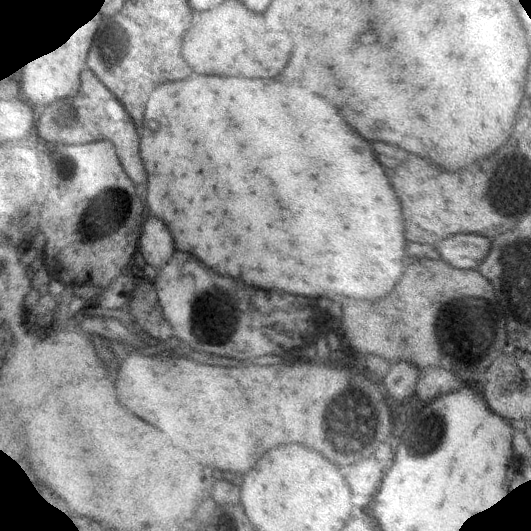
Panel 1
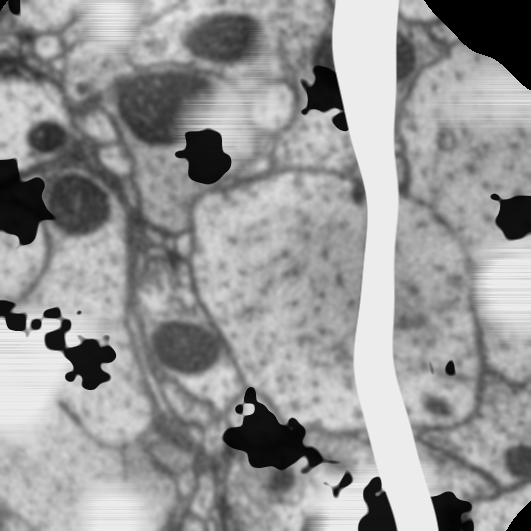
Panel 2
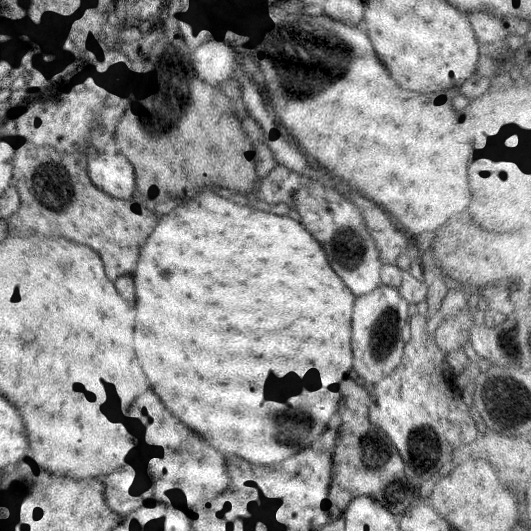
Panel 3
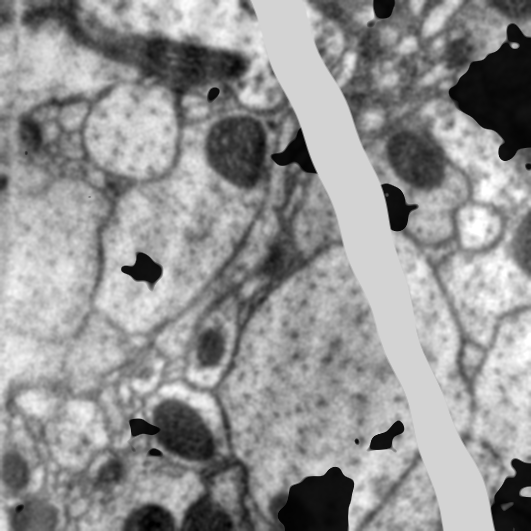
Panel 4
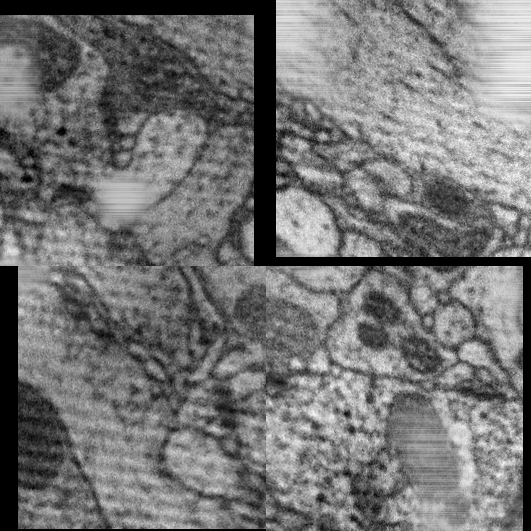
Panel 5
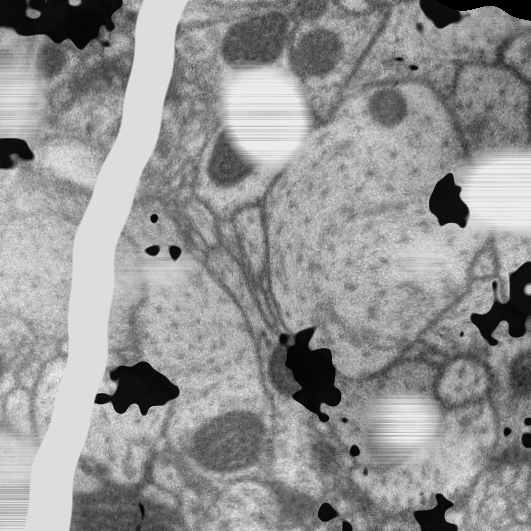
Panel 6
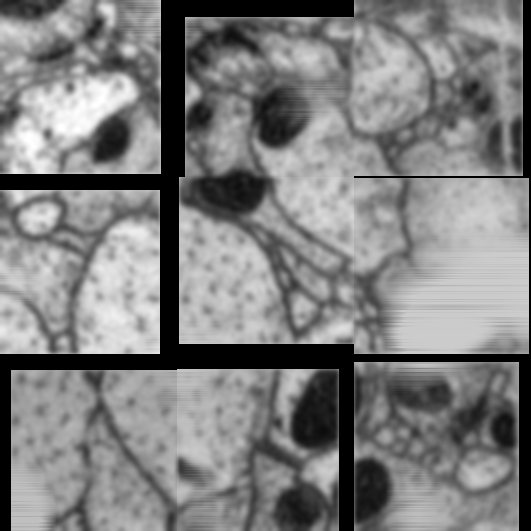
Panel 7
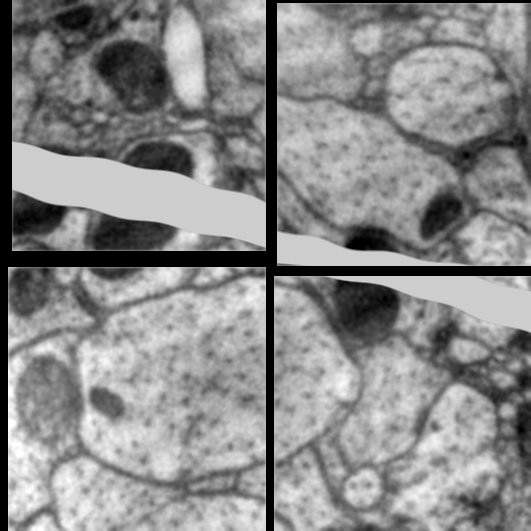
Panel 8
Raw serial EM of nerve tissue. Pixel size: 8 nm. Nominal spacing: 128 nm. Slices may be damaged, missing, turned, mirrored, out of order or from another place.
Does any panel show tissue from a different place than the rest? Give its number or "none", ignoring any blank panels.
5

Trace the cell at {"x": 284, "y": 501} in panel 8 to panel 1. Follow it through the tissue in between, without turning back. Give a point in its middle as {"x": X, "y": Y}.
{"x": 485, "y": 202}

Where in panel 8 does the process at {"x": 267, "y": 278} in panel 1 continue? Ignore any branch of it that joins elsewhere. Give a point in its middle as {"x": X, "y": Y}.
{"x": 188, "y": 388}

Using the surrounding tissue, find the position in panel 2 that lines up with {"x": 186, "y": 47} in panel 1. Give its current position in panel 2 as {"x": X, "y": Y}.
{"x": 508, "y": 382}

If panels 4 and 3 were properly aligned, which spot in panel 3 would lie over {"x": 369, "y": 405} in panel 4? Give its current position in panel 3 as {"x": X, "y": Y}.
{"x": 172, "y": 325}

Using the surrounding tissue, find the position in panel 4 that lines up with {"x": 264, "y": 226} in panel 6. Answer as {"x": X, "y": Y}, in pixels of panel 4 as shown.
{"x": 230, "y": 378}

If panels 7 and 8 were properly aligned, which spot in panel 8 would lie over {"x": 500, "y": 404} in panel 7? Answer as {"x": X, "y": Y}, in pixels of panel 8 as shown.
{"x": 108, "y": 11}

